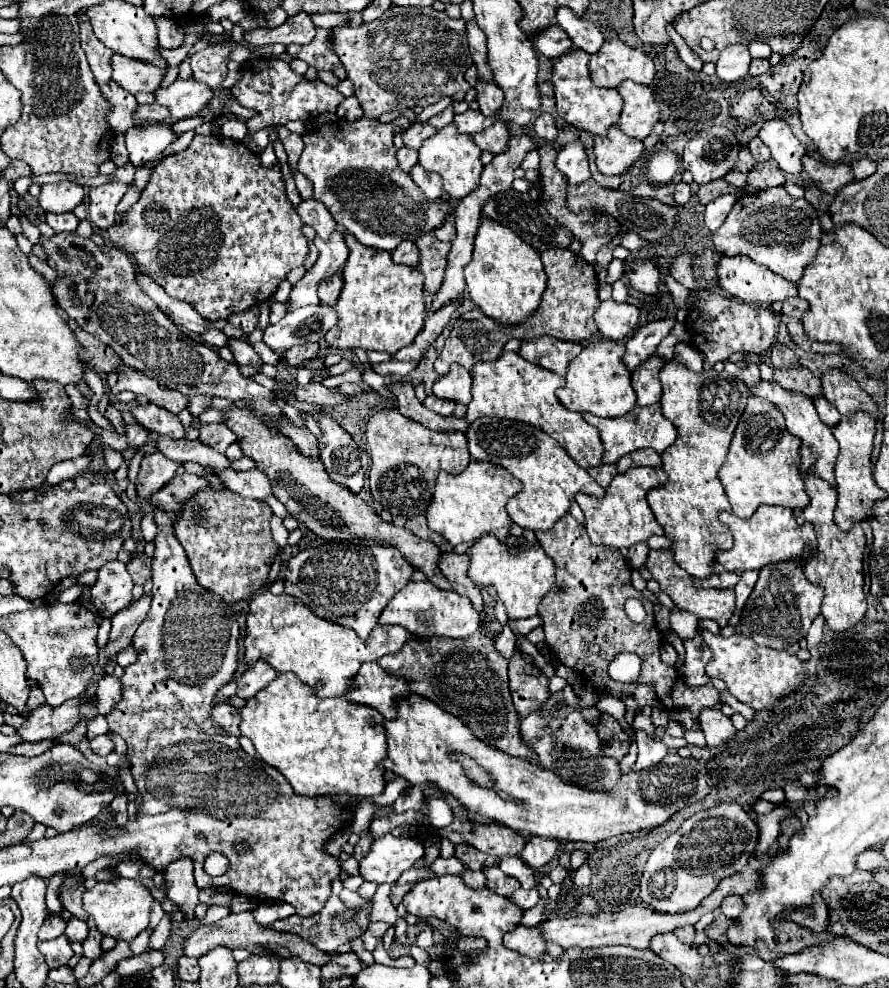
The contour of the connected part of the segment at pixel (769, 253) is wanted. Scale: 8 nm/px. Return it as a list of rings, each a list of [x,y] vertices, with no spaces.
[[[776,187],[756,195],[742,195],[712,239],[722,255],[748,255],[754,263],[796,283],[816,257],[822,235],[818,211],[806,199],[794,199],[784,187]]]

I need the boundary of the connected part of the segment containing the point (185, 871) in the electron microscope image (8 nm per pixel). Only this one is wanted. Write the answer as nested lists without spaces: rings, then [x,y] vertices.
[[[180,857],[168,865],[164,871],[166,895],[182,907],[188,919],[194,919],[194,907],[198,903],[198,887],[194,883],[194,861],[190,857]]]

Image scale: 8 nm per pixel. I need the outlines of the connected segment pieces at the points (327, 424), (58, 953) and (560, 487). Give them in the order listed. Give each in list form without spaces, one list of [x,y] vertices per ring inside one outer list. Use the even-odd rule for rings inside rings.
[[[322,415],[318,427],[322,431],[318,437],[320,459],[330,473],[330,479],[352,493],[360,493],[370,465],[368,453],[364,453],[350,433],[342,429],[332,417]]]
[[[60,935],[60,937],[52,939],[52,941],[40,941],[38,943],[38,949],[46,957],[46,965],[50,969],[56,969],[56,967],[66,965],[70,961],[70,957],[74,955],[74,951],[70,947],[70,941],[64,935]]]
[[[486,419],[474,421],[466,433],[470,455],[478,461],[492,461],[508,469],[522,481],[524,489],[508,503],[508,515],[512,521],[530,531],[550,531],[558,519],[570,511],[570,501],[576,493],[588,493],[592,497],[604,497],[604,489],[588,475],[586,469],[576,467],[568,453],[542,429],[520,425],[516,421]]]

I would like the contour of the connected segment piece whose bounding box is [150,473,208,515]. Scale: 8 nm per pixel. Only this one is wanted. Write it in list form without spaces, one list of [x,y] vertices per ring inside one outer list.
[[[184,473],[184,475],[178,475],[174,477],[168,485],[164,485],[160,491],[156,491],[150,499],[152,505],[160,505],[162,509],[168,509],[172,511],[174,515],[180,515],[182,513],[182,507],[184,503],[198,491],[206,489],[208,487],[208,481],[204,475],[190,475],[190,473]]]

